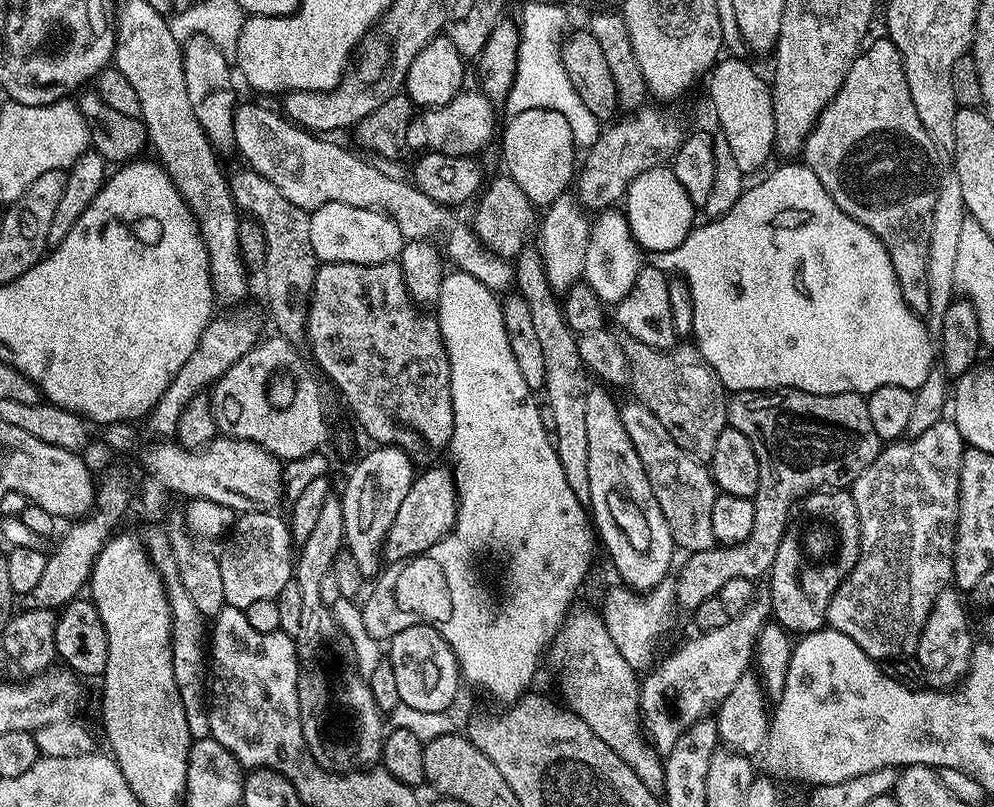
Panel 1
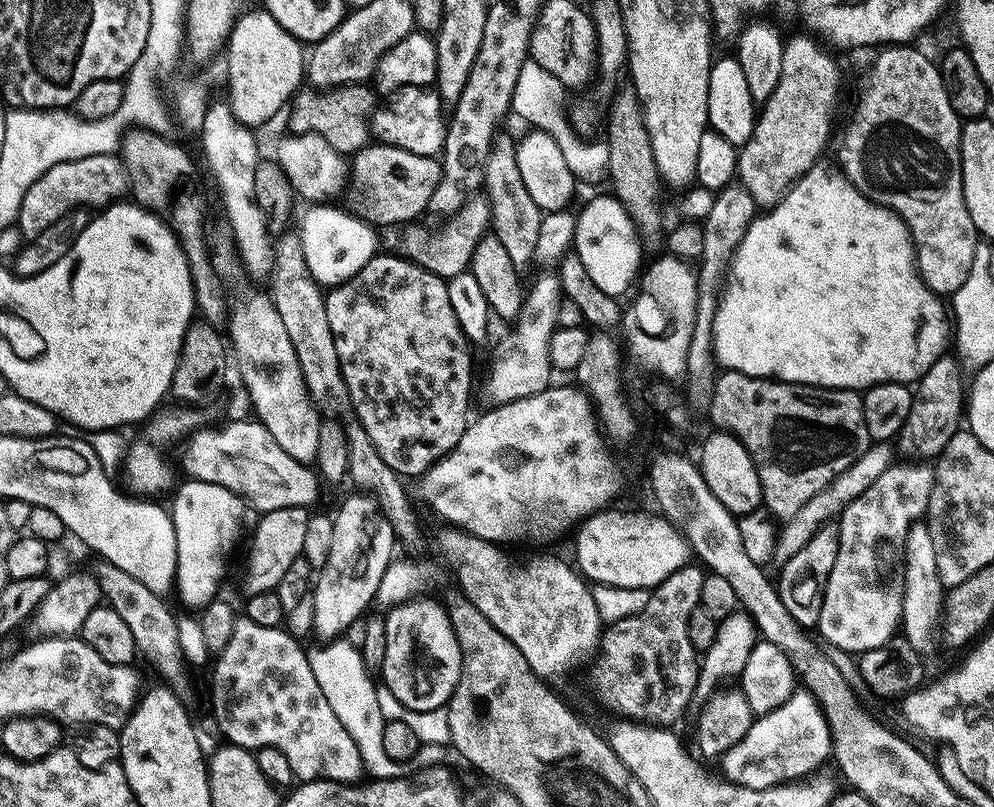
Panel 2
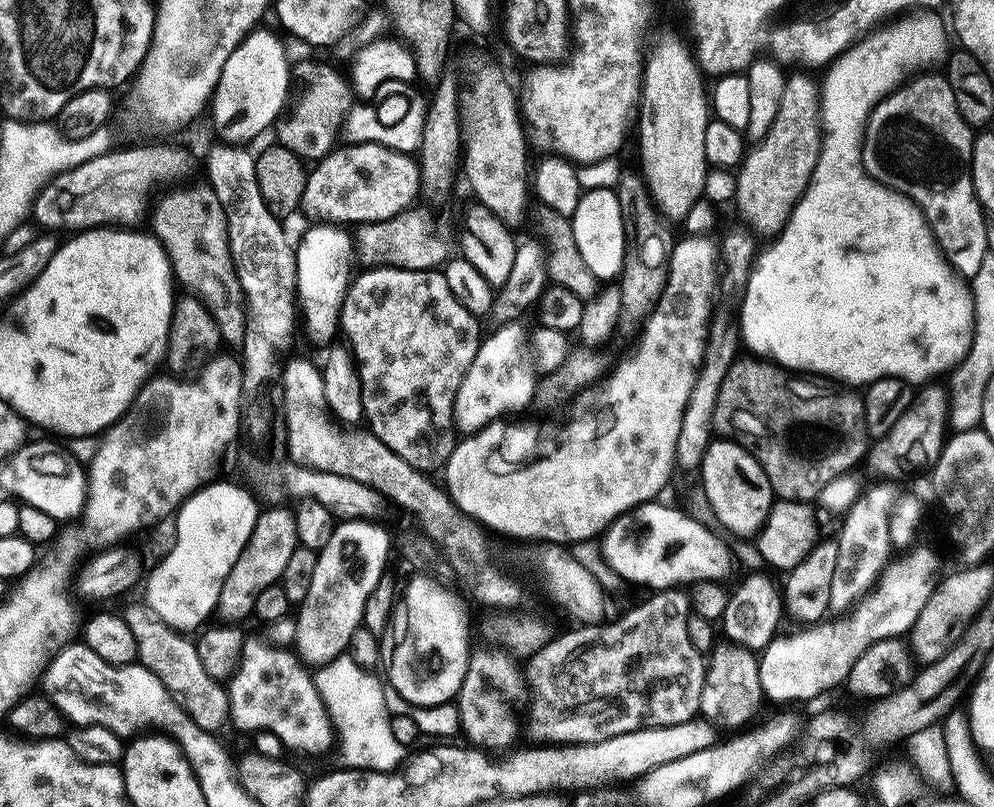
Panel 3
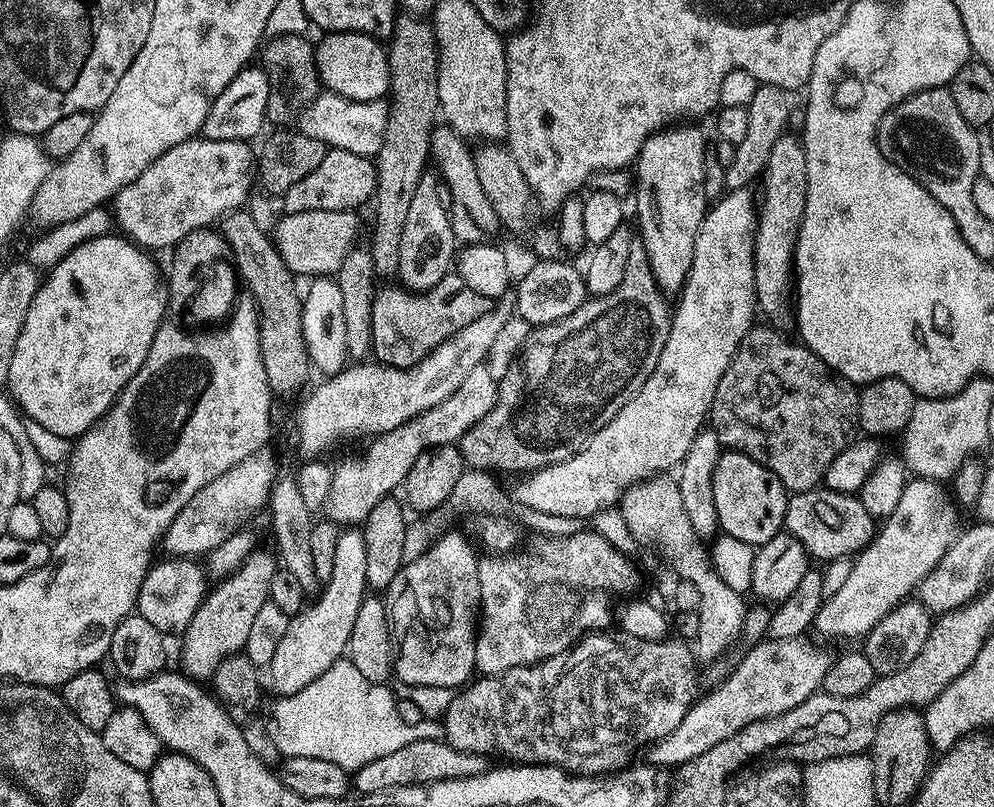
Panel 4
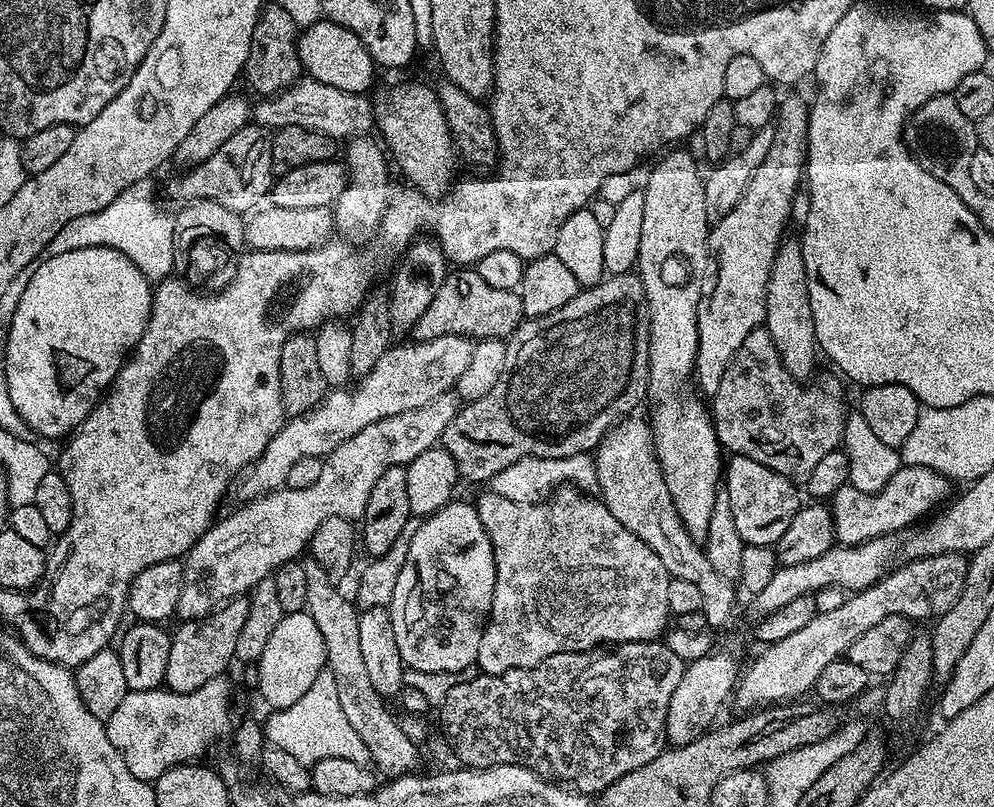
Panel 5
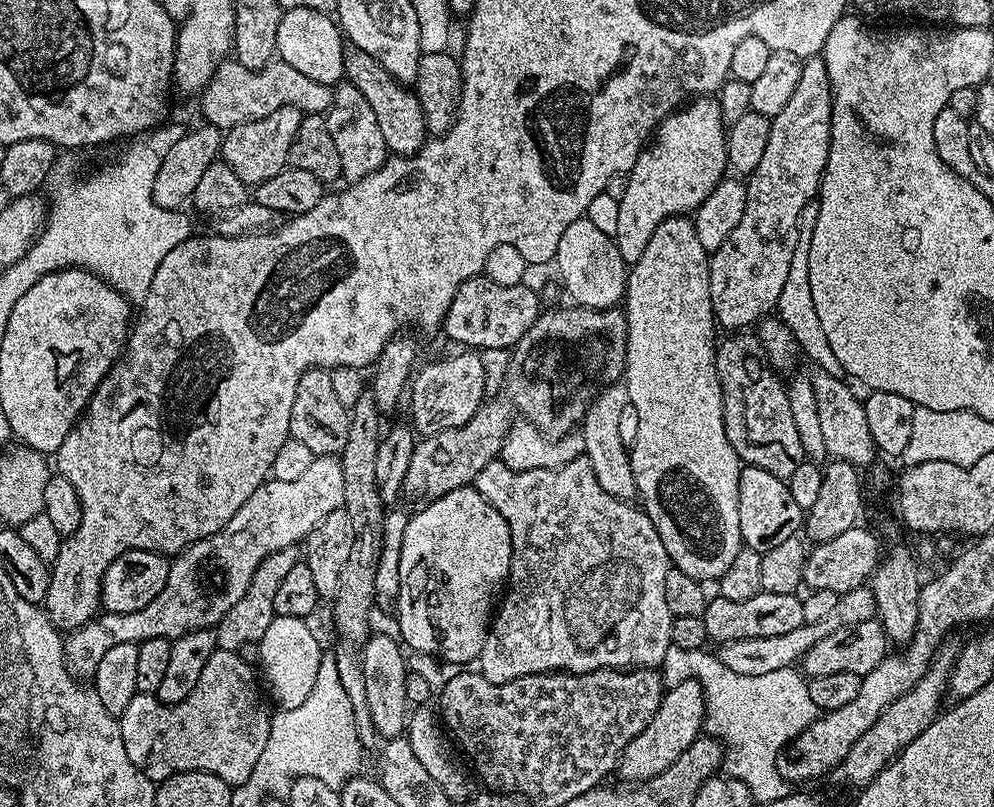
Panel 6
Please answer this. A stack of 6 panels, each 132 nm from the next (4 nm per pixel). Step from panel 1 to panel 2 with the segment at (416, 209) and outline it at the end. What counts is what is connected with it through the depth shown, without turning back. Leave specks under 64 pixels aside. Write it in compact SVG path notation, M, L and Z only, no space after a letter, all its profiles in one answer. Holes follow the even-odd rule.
M285 115L275 116L273 119L268 119L266 123L260 124L255 129L255 137L257 142L257 152L261 159L270 161L278 166L279 170L287 178L292 186L293 193L304 199L306 202L318 204L326 202L328 198L340 195L344 188L350 184L350 164L347 157L340 153L320 135L314 135L313 132L308 132L306 135L298 135L290 132L287 127L287 117Z

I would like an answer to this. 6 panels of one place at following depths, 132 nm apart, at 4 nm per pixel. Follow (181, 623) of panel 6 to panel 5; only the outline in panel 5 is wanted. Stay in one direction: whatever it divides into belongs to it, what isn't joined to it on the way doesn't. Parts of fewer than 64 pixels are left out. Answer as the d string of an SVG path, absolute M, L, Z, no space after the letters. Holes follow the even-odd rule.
M447 391L418 409L382 418L323 457L322 478L314 486L306 490L280 487L247 501L240 506L244 508L230 513L224 521L213 523L183 557L184 581L175 615L181 621L196 620L229 600L251 593L258 582L269 579L277 568L297 559L326 518L359 521L370 490L382 472L392 465L407 466L424 451L437 447L457 411L457 397Z

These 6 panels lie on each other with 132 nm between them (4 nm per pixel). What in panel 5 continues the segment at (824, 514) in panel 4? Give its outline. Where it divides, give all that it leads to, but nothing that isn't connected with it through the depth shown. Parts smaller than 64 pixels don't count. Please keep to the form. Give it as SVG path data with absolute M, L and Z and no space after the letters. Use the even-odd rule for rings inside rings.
M913 464L901 466L894 474L894 478L890 478L890 482L874 494L862 494L862 490L854 490L852 484L843 484L830 497L830 511L836 540L840 544L861 544L879 536L903 533L903 528L911 529L917 523L916 519L922 517L931 508L939 509L949 499L948 487L950 481L941 472Z

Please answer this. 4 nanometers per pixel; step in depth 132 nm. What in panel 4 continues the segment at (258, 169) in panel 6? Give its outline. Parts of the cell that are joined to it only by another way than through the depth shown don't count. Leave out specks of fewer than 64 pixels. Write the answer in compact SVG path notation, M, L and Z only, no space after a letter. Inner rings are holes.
M193 138L166 150L114 197L115 227L145 250L175 249L186 234L215 225L216 219L249 203L258 172L258 156L252 147L247 140Z

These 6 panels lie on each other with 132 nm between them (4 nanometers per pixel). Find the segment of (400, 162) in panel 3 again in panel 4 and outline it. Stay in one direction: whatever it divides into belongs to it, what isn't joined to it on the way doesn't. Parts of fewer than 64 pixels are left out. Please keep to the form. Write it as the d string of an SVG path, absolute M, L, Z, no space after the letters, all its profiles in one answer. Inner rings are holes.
M329 148L326 158L317 169L312 170L302 182L296 182L284 193L282 203L285 213L300 211L353 211L373 199L378 177L376 165L369 157L350 154L350 150Z

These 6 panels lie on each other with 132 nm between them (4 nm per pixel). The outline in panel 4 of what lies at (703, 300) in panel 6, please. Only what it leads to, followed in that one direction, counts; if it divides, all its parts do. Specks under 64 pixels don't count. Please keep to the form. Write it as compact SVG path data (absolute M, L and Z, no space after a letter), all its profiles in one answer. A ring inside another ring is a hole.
M669 126L656 132L642 146L640 155L634 161L634 198L636 196L636 216L640 219L639 239L644 241L648 252L650 270L656 279L661 293L679 293L694 258L694 242L698 230L704 221L704 213L709 207L709 200L704 197L704 136L696 128Z

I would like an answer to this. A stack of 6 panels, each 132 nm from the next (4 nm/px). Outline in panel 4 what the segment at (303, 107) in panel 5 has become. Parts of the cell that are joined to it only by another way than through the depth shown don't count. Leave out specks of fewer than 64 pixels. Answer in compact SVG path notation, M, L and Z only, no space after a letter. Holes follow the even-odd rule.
M324 90L313 104L299 113L298 128L310 138L318 138L329 148L350 150L350 154L372 158L379 152L384 142L384 131L388 125L388 109L387 99L358 102L347 100L337 92Z

